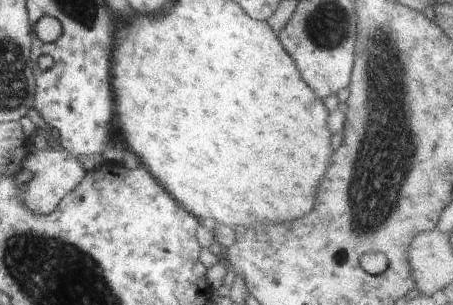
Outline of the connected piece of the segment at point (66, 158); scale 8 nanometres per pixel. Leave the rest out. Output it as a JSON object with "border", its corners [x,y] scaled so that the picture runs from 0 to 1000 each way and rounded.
{"border":[[[71,489],[51,521],[51,548],[62,551],[71,584],[57,597],[57,626],[46,630],[51,672],[77,708],[99,708],[115,698],[128,669],[185,587],[192,564],[181,538],[172,534],[168,505],[146,492],[88,492]]]}

